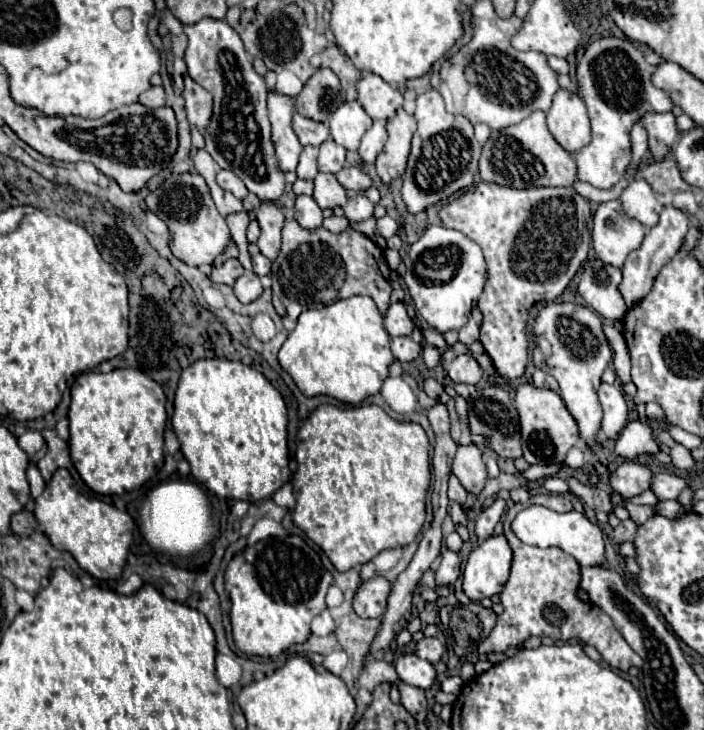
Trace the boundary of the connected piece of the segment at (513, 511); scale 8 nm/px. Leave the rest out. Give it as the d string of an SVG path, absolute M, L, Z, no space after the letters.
M534 495L526 503L516 503L508 509L502 523L504 523L504 535L508 537L508 543L514 551L514 559L512 559L510 579L508 579L504 591L500 593L504 613L498 617L498 623L496 623L494 631L490 633L490 637L480 643L478 651L480 653L490 653L490 651L504 653L506 649L516 647L518 643L524 643L532 635L550 637L554 641L578 639L586 645L596 647L598 653L602 655L602 659L614 669L628 671L634 665L642 667L642 657L630 649L630 645L624 641L624 637L614 627L612 619L598 605L586 603L576 595L578 585L580 585L578 561L572 555L564 553L560 547L548 547L548 549L528 547L528 545L520 543L520 539L516 539L516 535L512 533L510 523L514 521L514 517L522 509L526 509L534 503L546 505L554 511L572 511L574 509L572 503L562 495Z

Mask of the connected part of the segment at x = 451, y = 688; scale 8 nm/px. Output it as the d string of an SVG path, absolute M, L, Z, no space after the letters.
M449 676L441 682L440 686L444 692L458 695L464 686L464 682L460 676Z

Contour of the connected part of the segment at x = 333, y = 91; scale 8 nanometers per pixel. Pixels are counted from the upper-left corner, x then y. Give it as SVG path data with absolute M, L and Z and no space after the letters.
M318 69L296 97L296 111L312 121L328 123L330 115L346 101L338 77L330 69Z

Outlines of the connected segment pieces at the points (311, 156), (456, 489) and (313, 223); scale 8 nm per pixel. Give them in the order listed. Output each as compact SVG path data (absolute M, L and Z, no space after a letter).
M308 145L302 149L302 155L300 155L300 163L298 163L298 177L300 179L314 179L316 173L318 173L318 165L316 165L316 159L318 159L318 149Z
M450 475L450 485L448 485L448 497L450 499L454 499L454 501L458 501L460 505L466 501L466 497L468 497L468 493L466 493L466 489L460 485L460 481L454 477L454 475Z
M298 195L296 197L296 221L304 227L304 229L316 229L322 225L322 209L316 205L316 201L308 195Z

